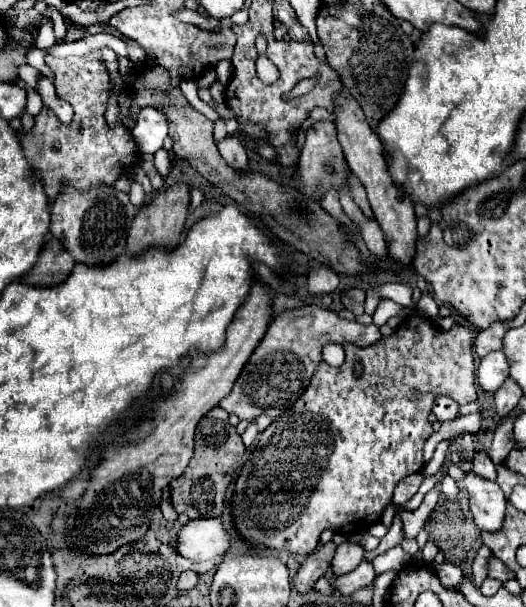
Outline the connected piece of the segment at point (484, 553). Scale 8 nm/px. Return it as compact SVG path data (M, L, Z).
M482 545L482 547L478 549L478 555L476 555L474 563L472 563L472 583L474 583L476 587L480 587L482 581L486 579L486 563L488 563L488 555L490 555L490 549L488 549L486 545Z

